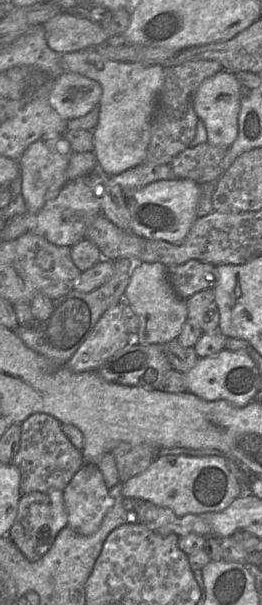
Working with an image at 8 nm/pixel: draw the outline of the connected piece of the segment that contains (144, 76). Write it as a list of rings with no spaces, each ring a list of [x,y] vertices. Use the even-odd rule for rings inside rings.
[[[89,49],[63,53],[61,59],[64,70],[91,78],[102,87],[99,120],[92,132],[94,154],[100,167],[109,176],[114,176],[143,163],[165,69],[161,65],[108,60]]]

